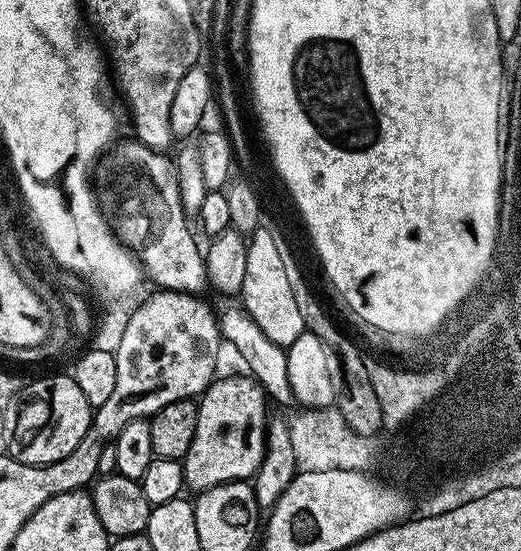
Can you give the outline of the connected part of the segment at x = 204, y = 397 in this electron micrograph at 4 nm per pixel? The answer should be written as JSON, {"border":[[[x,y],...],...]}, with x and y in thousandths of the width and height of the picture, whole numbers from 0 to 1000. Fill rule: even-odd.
{"border":[[[470,679],[464,681],[441,681],[436,688],[413,686],[378,726],[376,793],[369,793],[369,808],[361,815],[355,833],[347,835],[357,884],[372,889],[372,895],[397,891],[415,880],[478,871],[493,858],[495,848],[503,842],[503,831],[511,820],[514,719],[497,693]]]}

